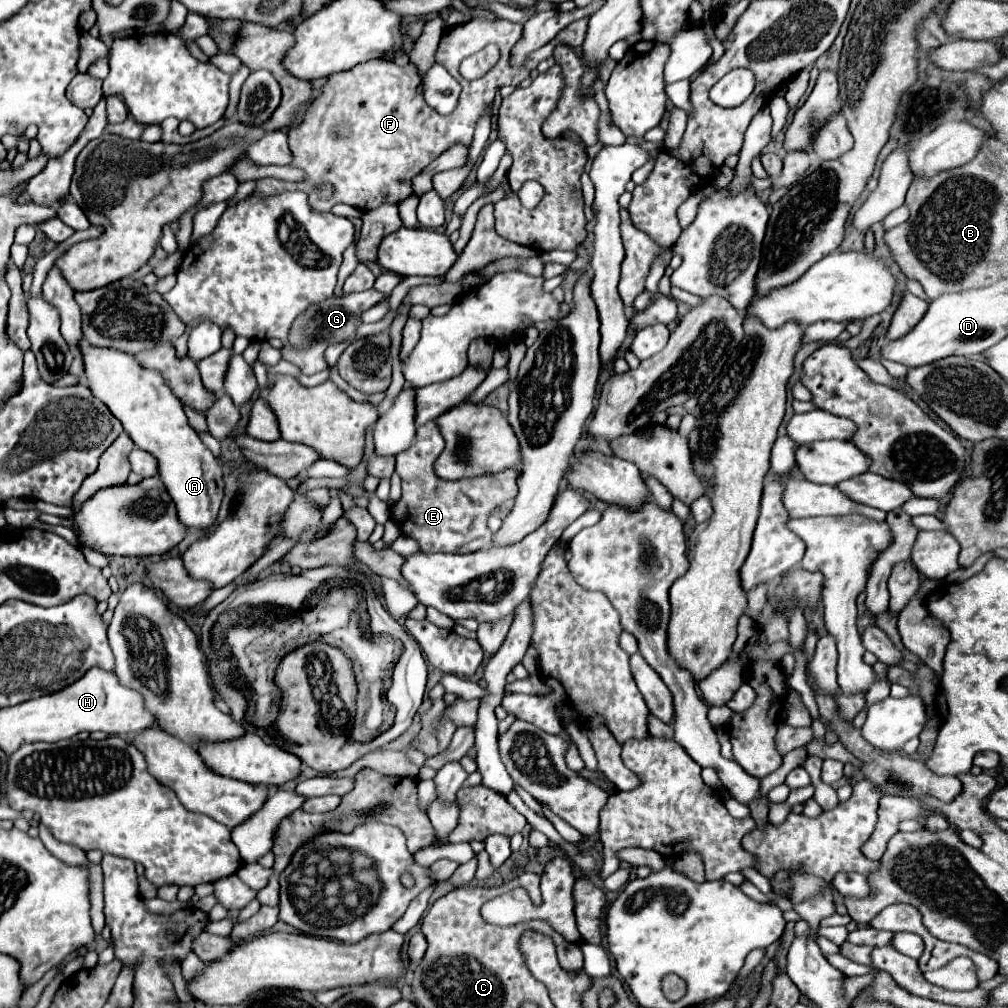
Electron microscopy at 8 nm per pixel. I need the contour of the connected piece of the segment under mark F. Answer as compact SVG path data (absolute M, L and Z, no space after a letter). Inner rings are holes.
M471 19L463 25L449 27L443 33L443 39L437 49L437 63L441 63L463 87L459 97L459 109L451 113L451 117L437 115L425 103L425 99L417 93L417 85L421 81L413 63L407 67L397 67L393 61L375 59L355 69L335 73L329 77L329 83L323 87L323 95L313 101L303 117L299 127L289 129L289 149L293 153L293 167L299 167L307 173L305 183L287 183L277 179L259 179L255 193L259 195L275 195L283 191L303 189L311 197L311 205L317 211L329 211L335 203L347 203L357 209L369 211L379 207L383 201L399 203L413 195L411 179L427 167L435 157L439 157L445 149L455 143L471 145L475 125L483 115L491 115L491 103L501 85L519 85L529 77L529 71L535 69L543 59L553 55L553 47L557 43L565 43L569 47L581 47L587 33L587 19L579 19L567 25L551 43L543 49L531 53L527 65L523 69L511 69L507 65L511 57L511 45L519 41L519 33L523 33L521 25L505 21L505 19ZM495 43L501 51L501 59L493 65L487 75L475 81L467 81L459 73L459 63L485 45ZM327 181L333 187L333 195L329 199L319 199L315 187Z

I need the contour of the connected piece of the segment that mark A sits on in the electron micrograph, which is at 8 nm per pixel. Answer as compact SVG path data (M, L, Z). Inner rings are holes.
M83 343L79 345L79 349L81 349L85 377L87 377L87 385L89 385L91 393L97 399L101 399L109 407L109 411L123 423L123 429L129 433L129 437L133 439L133 443L139 449L149 451L149 453L153 453L157 457L157 461L159 461L159 477L163 479L167 491L171 493L171 497L173 497L173 501L177 505L179 519L189 529L211 529L213 525L217 525L217 511L219 511L219 505L223 501L221 467L219 467L215 455L201 443L201 439L197 437L197 433L189 425L181 401L173 395L171 387L165 383L161 373L155 371L155 369L141 367L135 361L133 355L117 351L117 349L105 349L105 347L83 345Z

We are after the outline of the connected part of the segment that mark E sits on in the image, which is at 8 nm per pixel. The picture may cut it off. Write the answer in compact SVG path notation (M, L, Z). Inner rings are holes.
M435 421L417 427L413 445L397 455L395 471L403 481L403 495L401 501L391 507L391 519L403 535L419 541L423 553L471 553L471 549L485 549L493 541L487 519L495 507L517 495L517 471L471 481L443 481L435 477L433 463L444 447L445 441Z

